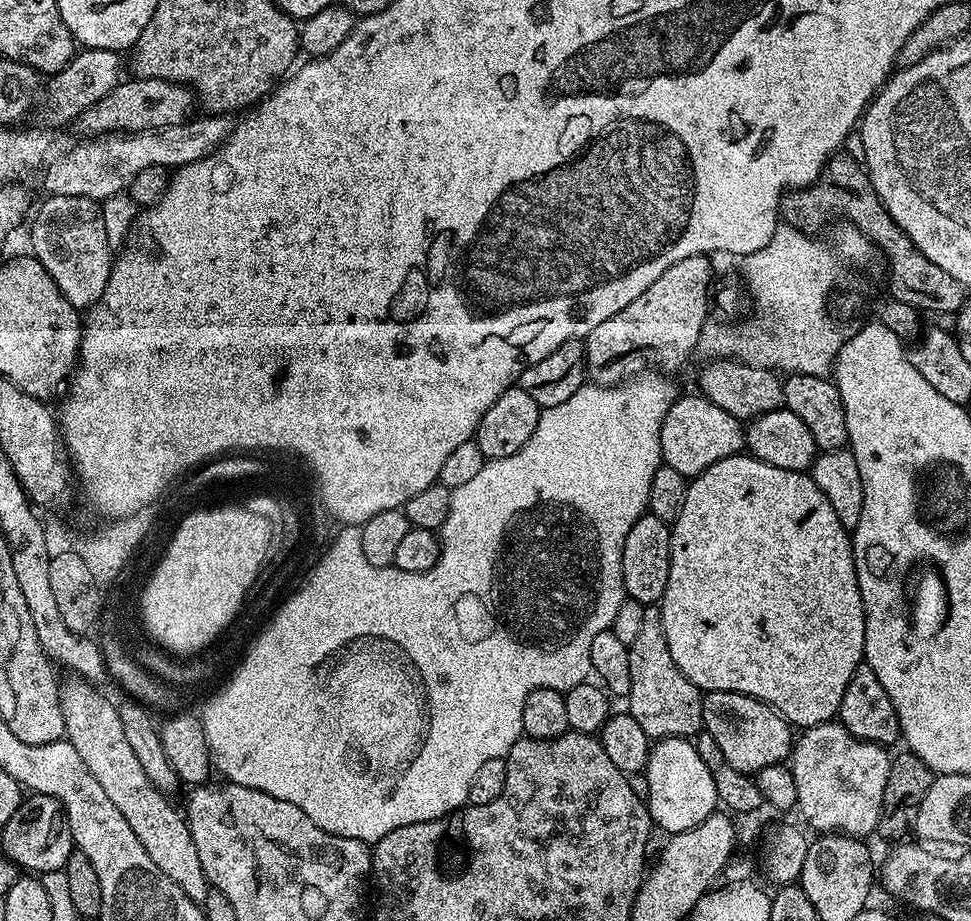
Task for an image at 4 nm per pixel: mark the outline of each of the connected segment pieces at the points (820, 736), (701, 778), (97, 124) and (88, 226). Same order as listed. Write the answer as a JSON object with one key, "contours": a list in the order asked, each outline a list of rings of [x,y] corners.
{"contours":[[[[839,722],[816,724],[803,729],[795,737],[790,753],[790,767],[794,774],[794,786],[798,786],[796,808],[804,815],[804,820],[820,834],[838,832],[846,836],[868,838],[876,832],[882,814],[882,794],[886,790],[886,778],[890,774],[892,756],[882,744],[869,740],[859,740],[845,730]]],[[[679,736],[678,738],[666,738],[655,741],[648,749],[648,761],[642,775],[646,778],[649,786],[649,798],[646,801],[648,813],[652,816],[652,823],[657,829],[660,828],[664,834],[690,830],[717,811],[718,801],[714,790],[714,778],[710,778],[710,769],[702,757],[698,754],[695,743],[691,739]]],[[[124,78],[121,79],[118,86],[114,86],[114,90],[110,90],[110,94],[106,94],[106,98],[101,98],[98,102],[94,102],[94,106],[90,106],[87,110],[81,112],[78,127],[84,131],[81,133],[88,138],[103,136],[105,134],[153,132],[159,128],[178,126],[184,123],[185,120],[193,115],[192,104],[194,108],[194,93],[187,84],[175,84],[174,82],[166,82],[165,80]]],[[[48,196],[45,204],[36,212],[36,221],[32,224],[31,255],[35,256],[42,266],[54,278],[58,290],[77,310],[87,310],[102,298],[106,282],[112,273],[114,250],[106,238],[106,222],[102,222],[102,207],[97,201],[81,196]]]]}

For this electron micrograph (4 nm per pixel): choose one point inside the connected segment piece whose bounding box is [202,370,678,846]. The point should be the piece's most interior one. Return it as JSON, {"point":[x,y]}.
{"point":[376,696]}

